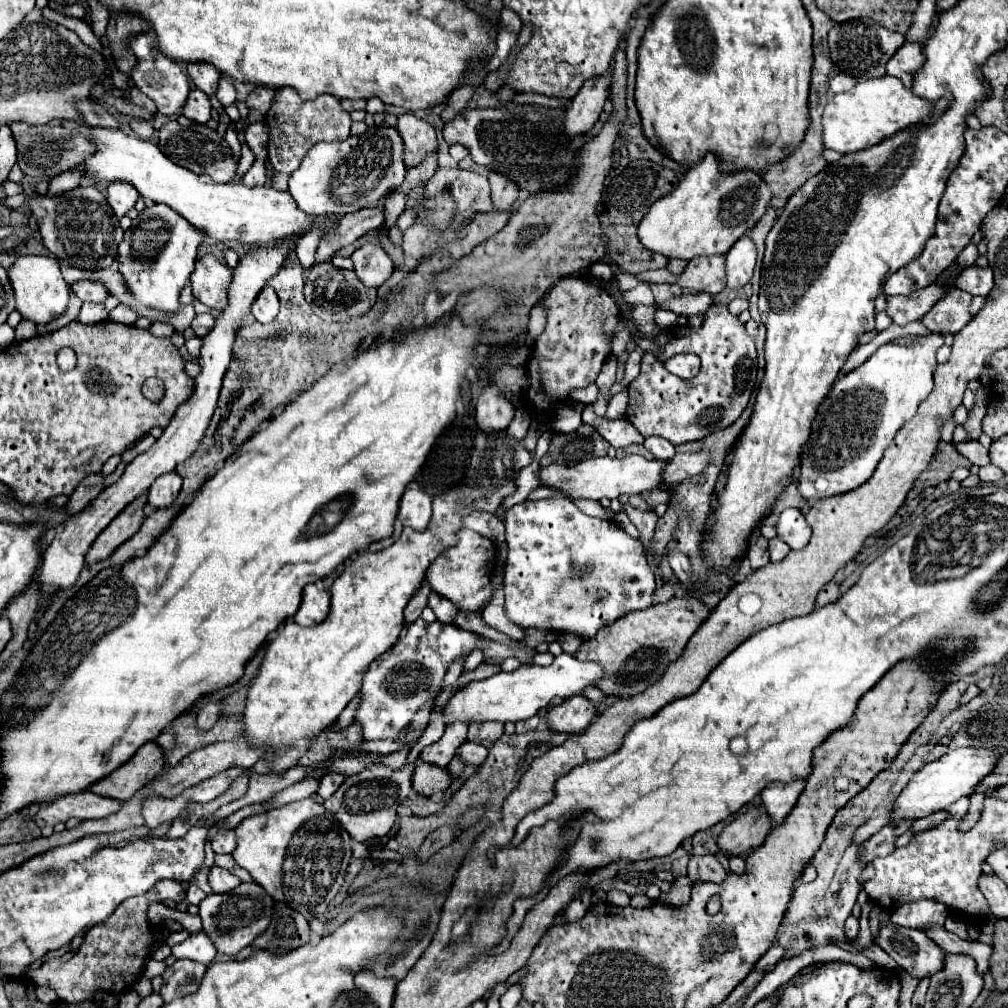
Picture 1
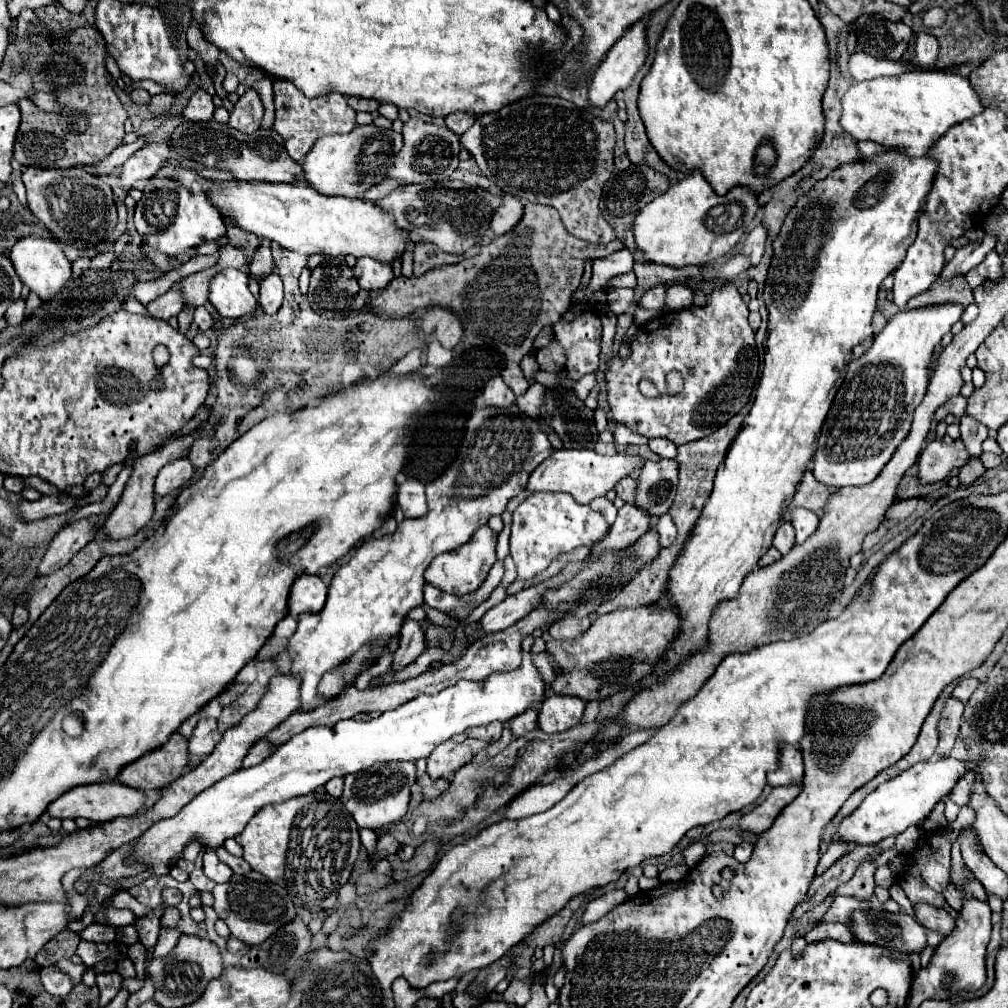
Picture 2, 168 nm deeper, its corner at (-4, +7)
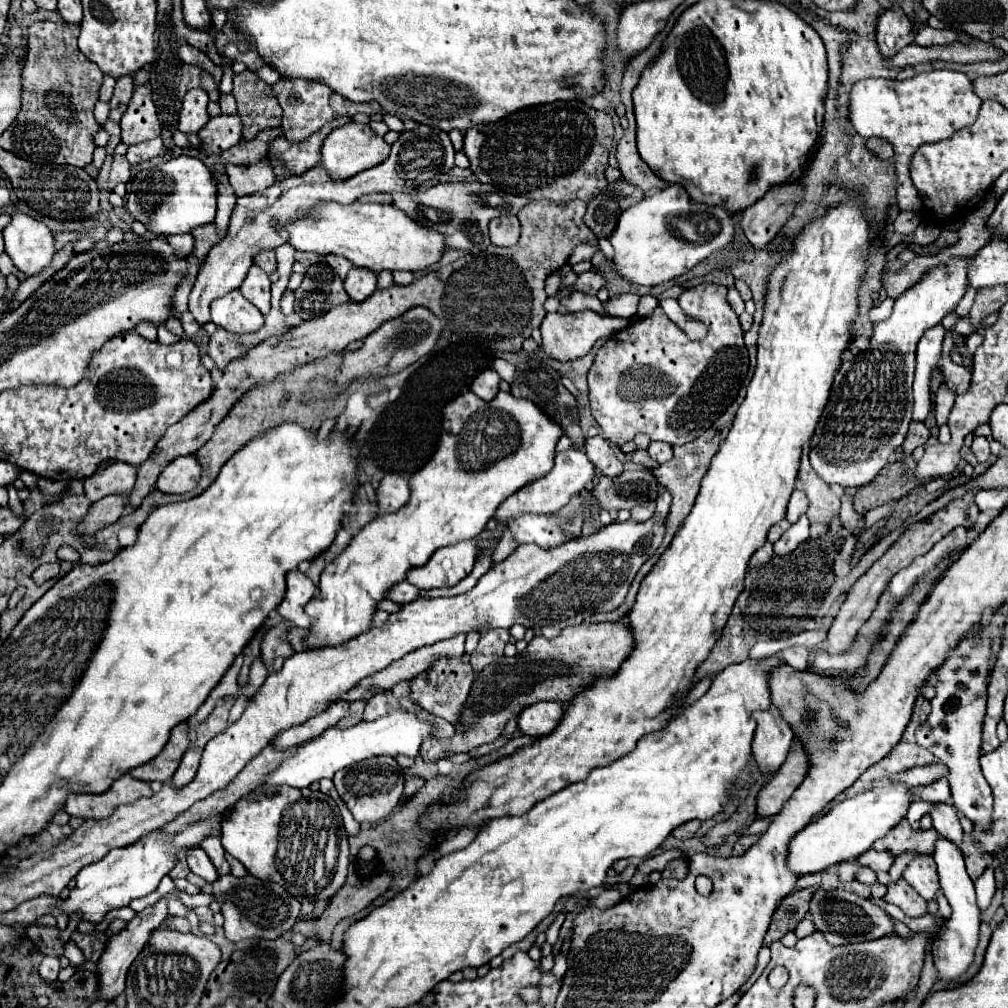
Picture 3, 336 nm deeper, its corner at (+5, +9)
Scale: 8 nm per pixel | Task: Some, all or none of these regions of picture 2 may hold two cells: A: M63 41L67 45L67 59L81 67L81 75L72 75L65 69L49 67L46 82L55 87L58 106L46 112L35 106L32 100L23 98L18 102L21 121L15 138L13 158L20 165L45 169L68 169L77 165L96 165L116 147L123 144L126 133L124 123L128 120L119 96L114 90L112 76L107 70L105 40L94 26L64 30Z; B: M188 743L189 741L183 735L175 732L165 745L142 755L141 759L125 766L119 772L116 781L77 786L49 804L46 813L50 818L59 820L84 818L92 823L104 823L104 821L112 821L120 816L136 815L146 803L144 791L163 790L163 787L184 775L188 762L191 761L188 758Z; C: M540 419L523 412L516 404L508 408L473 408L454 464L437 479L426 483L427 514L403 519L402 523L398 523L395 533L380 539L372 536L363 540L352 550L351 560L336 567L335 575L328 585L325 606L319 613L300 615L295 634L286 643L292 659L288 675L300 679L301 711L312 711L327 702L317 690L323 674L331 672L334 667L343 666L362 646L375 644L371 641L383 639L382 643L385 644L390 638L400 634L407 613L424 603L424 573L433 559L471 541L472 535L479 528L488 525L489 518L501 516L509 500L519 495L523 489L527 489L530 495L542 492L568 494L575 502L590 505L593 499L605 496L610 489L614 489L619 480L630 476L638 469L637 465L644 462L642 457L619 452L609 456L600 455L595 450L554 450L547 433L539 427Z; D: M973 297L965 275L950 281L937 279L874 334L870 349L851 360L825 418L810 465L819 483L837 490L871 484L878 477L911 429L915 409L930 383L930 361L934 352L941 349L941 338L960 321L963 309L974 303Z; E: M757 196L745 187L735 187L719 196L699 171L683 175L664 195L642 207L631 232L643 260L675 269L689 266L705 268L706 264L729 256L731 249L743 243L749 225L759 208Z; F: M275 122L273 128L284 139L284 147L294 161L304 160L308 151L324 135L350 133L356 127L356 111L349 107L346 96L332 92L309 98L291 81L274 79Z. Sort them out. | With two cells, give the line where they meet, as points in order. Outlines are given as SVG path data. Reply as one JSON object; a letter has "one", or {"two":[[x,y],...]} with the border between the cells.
{"A":"one","B":{"two":[[116,781],[130,786],[143,791]]},"C":{"two":[[554,450],[530,473],[524,488]]},"D":{"two":[[963,308],[957,302],[943,302],[940,305],[928,305],[919,309],[906,309]]},"E":"one","F":"one"}

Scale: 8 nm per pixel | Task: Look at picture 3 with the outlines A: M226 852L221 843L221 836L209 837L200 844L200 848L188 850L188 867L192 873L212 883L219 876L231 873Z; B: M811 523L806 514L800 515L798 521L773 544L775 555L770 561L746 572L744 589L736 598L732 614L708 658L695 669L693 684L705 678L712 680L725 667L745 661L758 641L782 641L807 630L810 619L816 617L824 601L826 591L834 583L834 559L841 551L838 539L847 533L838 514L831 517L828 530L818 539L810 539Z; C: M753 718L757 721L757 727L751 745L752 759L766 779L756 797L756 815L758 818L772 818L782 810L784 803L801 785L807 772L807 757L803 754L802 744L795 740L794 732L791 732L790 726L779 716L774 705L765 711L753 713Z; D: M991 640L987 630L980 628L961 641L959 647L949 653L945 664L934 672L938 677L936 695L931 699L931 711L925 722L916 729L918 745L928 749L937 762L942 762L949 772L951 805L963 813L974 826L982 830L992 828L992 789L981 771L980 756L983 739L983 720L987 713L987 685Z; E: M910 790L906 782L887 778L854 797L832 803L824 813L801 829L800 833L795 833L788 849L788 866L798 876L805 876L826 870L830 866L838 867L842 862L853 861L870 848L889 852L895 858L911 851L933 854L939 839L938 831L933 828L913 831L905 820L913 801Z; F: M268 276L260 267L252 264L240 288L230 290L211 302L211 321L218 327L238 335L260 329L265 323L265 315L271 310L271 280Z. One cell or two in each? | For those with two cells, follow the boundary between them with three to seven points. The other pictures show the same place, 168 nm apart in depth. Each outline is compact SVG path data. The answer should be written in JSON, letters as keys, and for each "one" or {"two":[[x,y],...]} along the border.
{"A":{"two":[[200,848],[210,861],[219,875]]},"B":{"two":[[809,538],[783,555],[775,554]]},"C":{"two":[[794,739],[780,767],[766,779]]},"D":"one","E":{"two":[[904,820],[884,836],[878,838],[872,844],[873,847]]},"F":{"two":[[240,288],[239,291],[264,316]]}}

